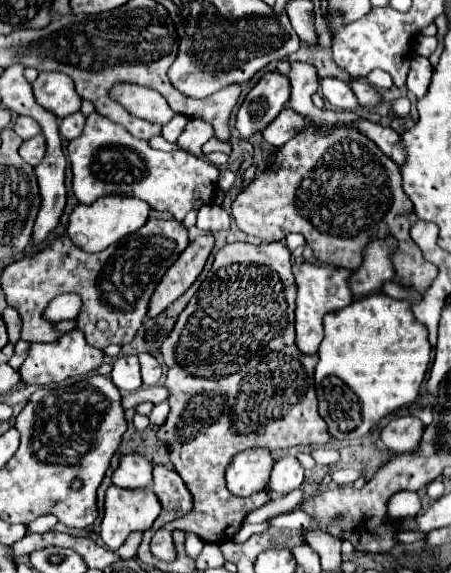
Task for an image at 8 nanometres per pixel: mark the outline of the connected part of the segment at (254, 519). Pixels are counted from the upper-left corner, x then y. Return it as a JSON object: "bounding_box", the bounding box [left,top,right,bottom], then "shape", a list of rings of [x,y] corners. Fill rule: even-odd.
{"bounding_box":[244,489,303,523],"shape":[[[296,489],[280,499],[270,501],[250,512],[244,519],[244,523],[262,523],[280,514],[288,513],[301,502],[302,495],[303,492],[300,489]]]}

